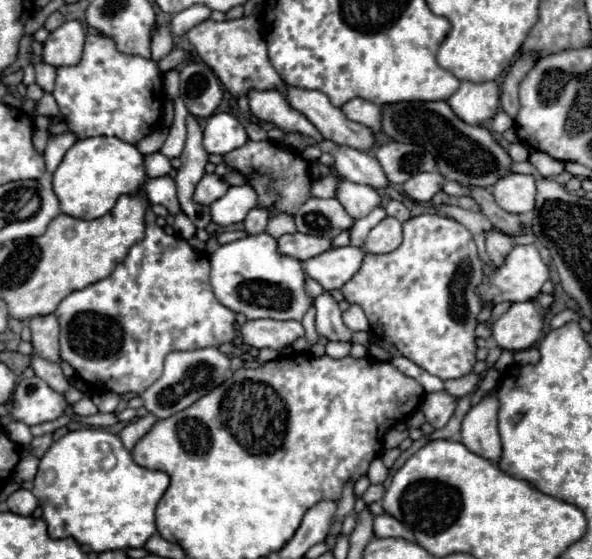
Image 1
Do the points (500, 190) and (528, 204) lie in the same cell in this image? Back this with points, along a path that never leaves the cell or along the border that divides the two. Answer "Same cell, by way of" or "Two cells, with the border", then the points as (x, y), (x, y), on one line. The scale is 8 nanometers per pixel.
Same cell, by way of (515, 196)

